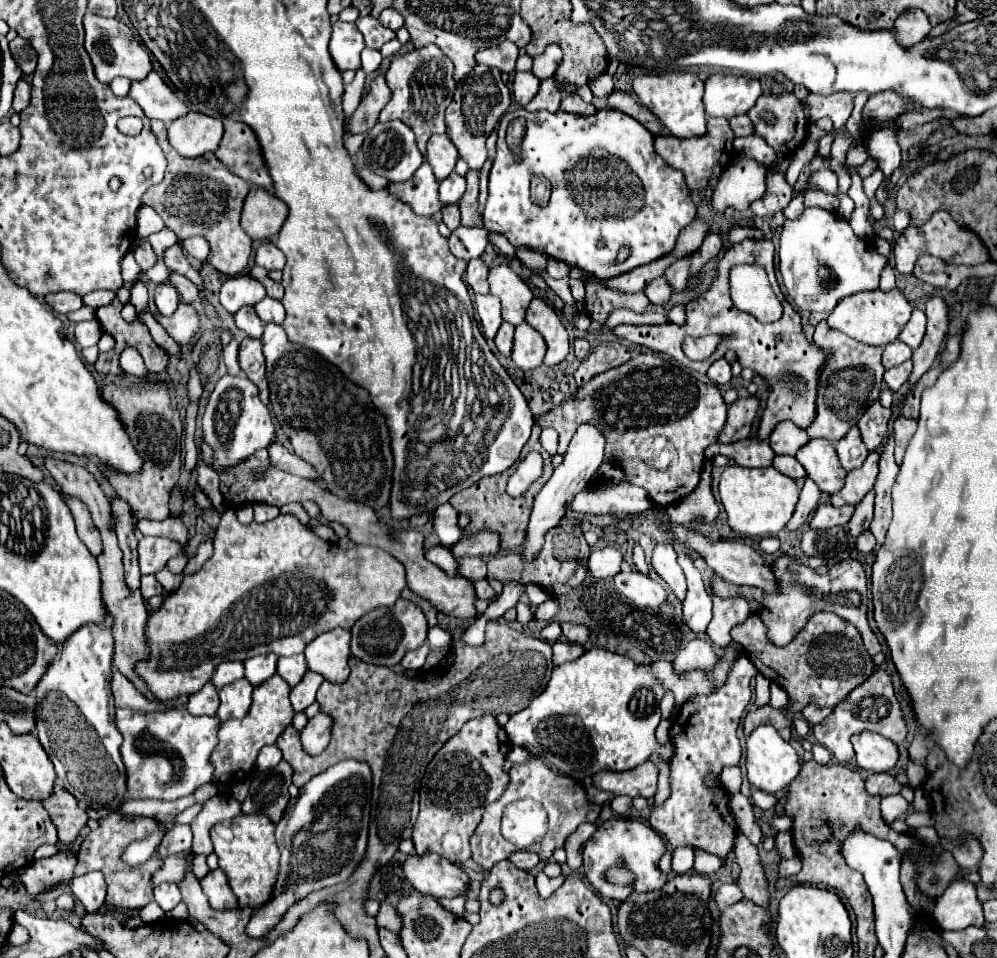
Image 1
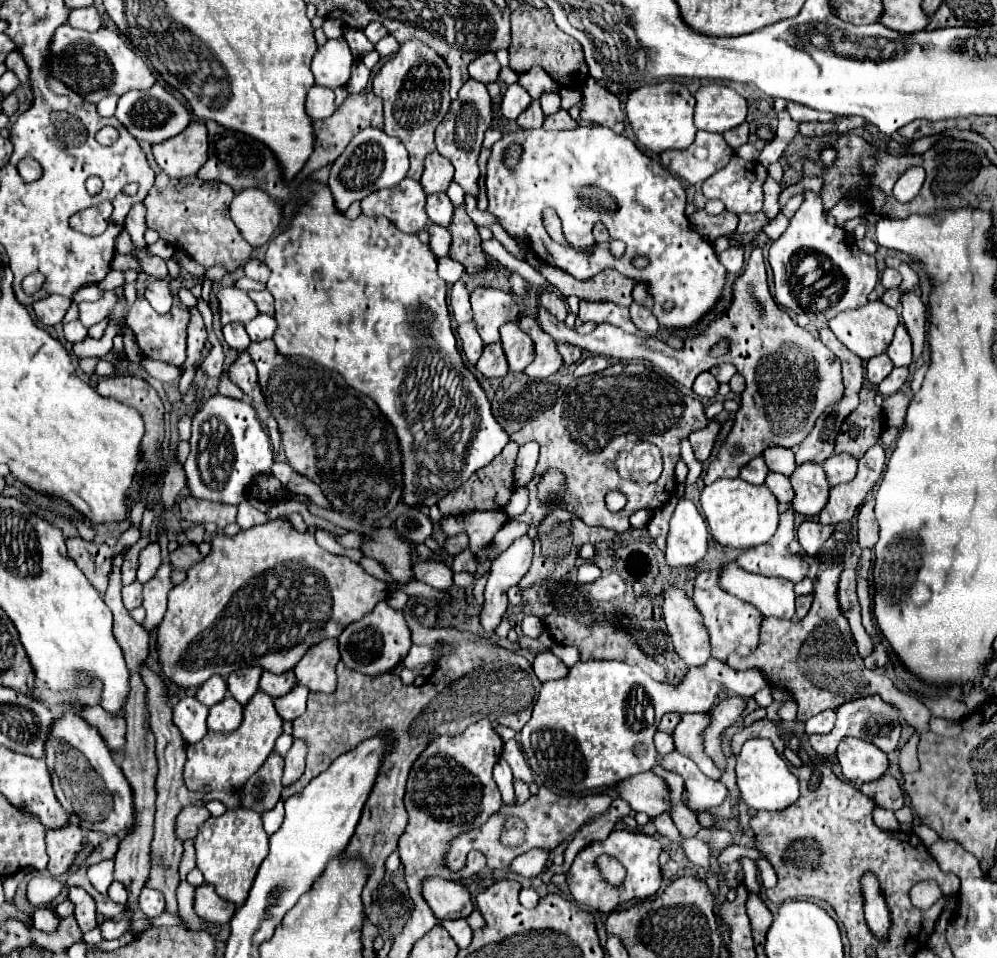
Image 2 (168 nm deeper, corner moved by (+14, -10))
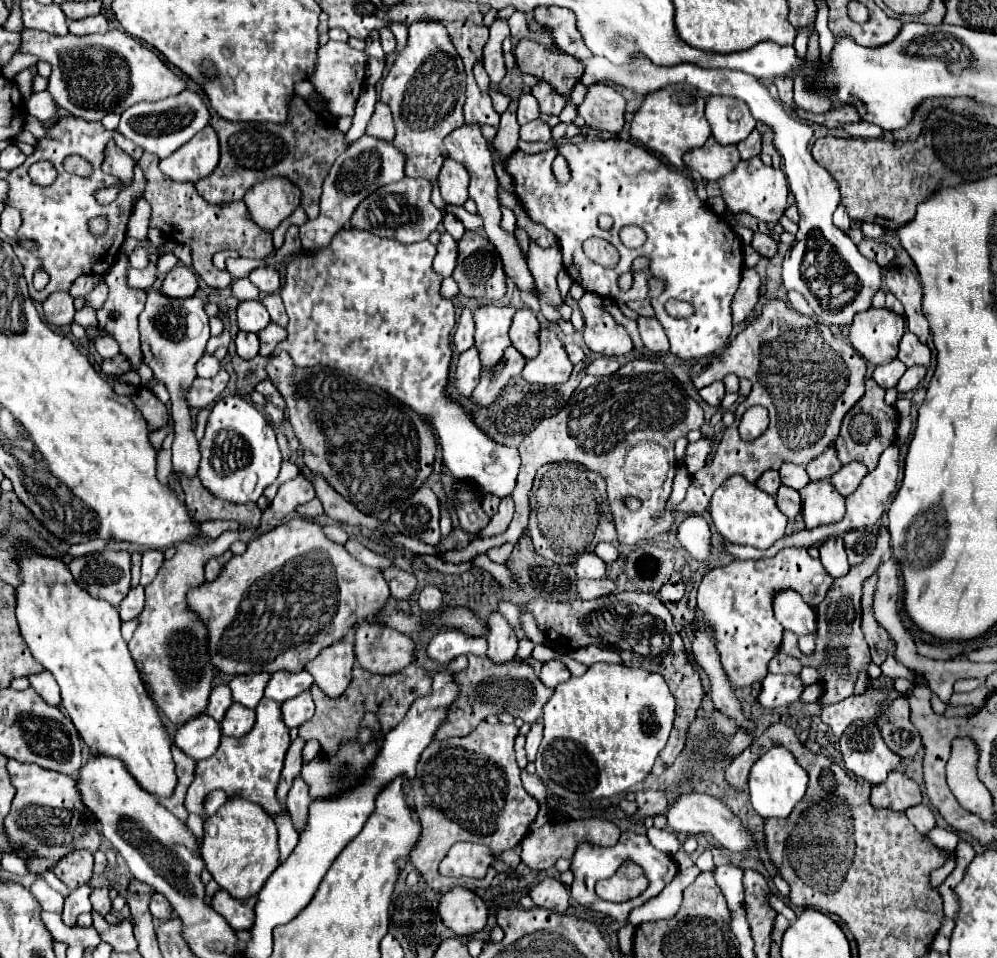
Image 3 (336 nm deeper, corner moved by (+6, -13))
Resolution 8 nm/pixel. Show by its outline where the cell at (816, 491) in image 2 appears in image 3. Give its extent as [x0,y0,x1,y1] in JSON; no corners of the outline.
[801,480,845,530]

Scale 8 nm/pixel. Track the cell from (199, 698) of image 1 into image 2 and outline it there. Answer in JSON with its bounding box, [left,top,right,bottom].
[173,697,207,743]

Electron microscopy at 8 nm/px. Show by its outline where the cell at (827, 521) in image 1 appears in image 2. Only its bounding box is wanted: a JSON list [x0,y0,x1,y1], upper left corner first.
[797,519,835,557]

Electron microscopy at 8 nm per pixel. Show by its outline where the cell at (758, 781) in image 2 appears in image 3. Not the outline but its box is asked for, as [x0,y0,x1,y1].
[749,746,807,818]

